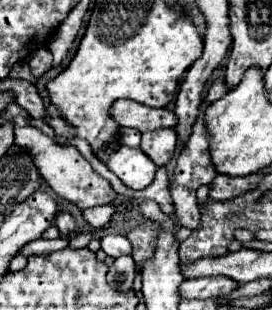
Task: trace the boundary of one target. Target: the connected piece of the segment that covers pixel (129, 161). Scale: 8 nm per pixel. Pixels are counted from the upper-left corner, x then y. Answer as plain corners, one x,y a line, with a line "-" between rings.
121,144
107,160
107,168
131,190
147,188
153,178
157,166
147,158
139,148
129,148

